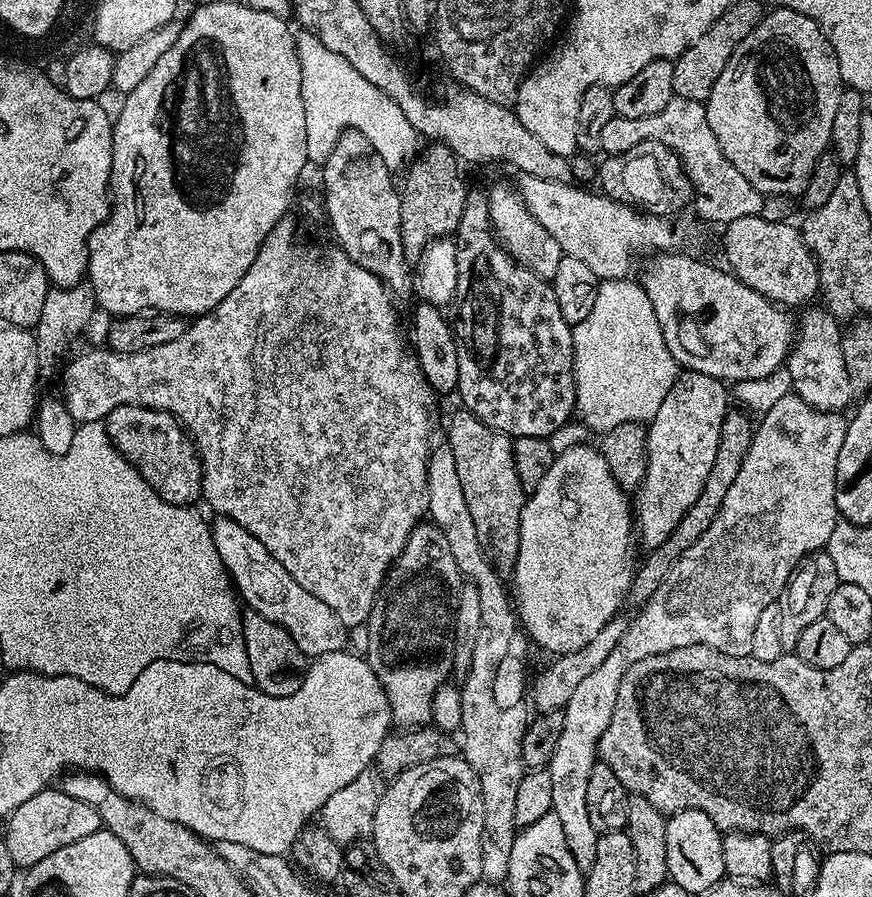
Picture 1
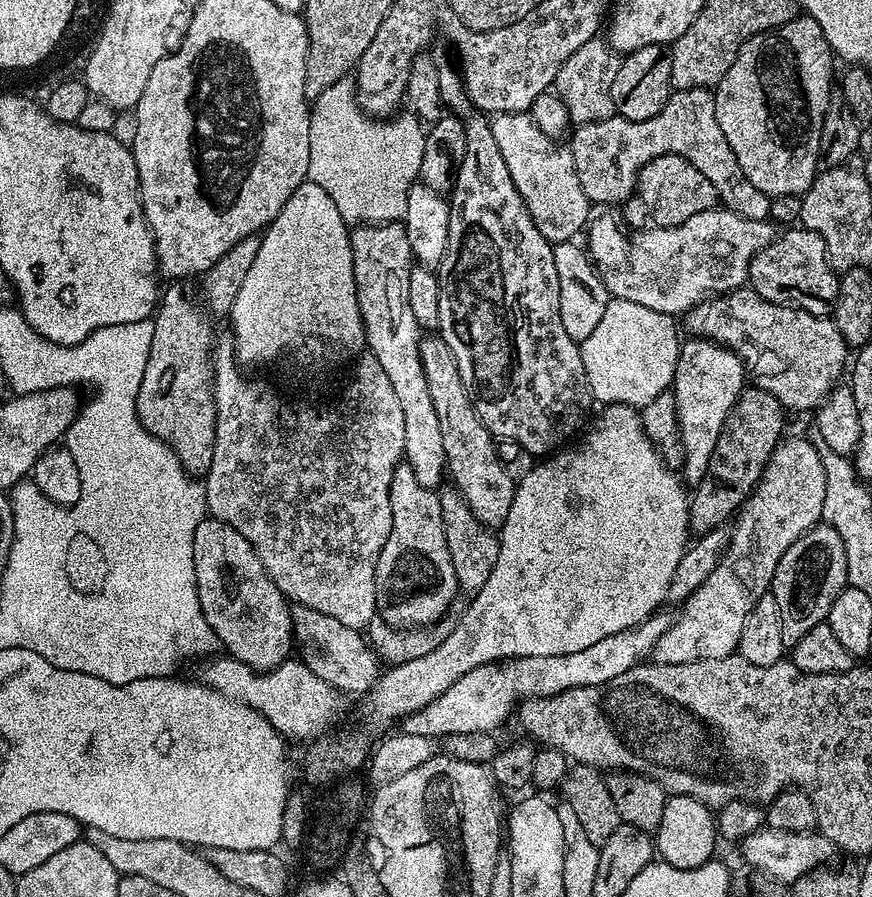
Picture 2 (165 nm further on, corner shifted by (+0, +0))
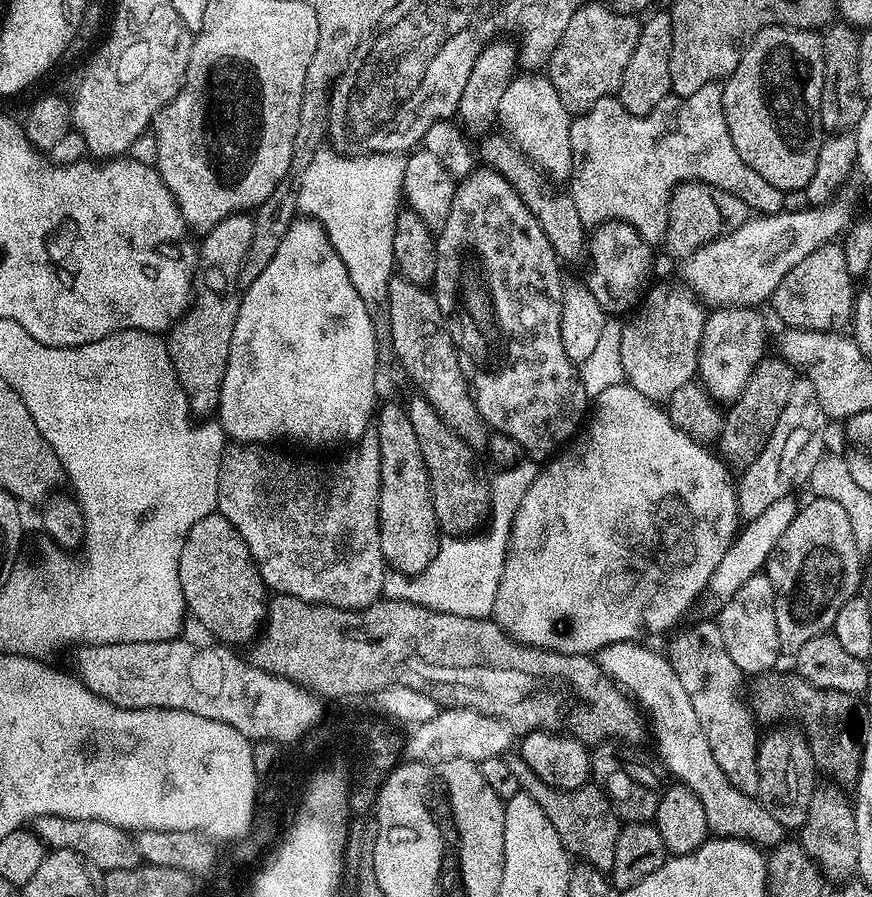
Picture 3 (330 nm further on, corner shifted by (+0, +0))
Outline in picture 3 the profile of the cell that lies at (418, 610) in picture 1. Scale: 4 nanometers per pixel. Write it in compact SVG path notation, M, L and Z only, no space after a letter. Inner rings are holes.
M381 403L374 416L374 435L380 451L380 541L385 565L389 569L403 572L405 576L413 577L426 570L426 566L434 558L442 533L434 514L426 466L422 462L422 450L418 450L418 437L414 435L414 426L410 426L407 407L403 403L396 403Z

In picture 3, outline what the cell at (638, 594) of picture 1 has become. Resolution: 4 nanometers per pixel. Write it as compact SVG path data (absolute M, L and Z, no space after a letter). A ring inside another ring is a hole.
M779 354L765 355L758 362L754 374L750 374L750 382L746 382L746 390L742 390L737 400L731 401L724 414L724 429L718 448L729 461L741 460L741 465L747 466L754 458L758 458L762 446L766 446L770 438L770 430L774 430L778 422L778 414L782 414L782 406L786 406L786 398L790 398L790 390L796 379L797 369Z

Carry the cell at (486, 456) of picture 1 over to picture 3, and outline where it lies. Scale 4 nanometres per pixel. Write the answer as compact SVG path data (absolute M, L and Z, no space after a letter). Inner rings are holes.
M396 274L388 281L388 336L393 357L404 367L404 372L417 384L419 395L434 406L434 410L468 443L473 450L483 449L488 442L490 431L480 417L476 403L472 401L472 393L468 381L462 374L462 366L458 362L458 354L454 342L450 338L450 330L442 318L442 310L438 310L435 295L425 285L410 282L404 276Z

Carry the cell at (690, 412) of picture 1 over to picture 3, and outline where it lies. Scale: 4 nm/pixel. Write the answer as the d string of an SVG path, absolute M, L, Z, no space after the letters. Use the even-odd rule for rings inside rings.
M716 306L704 317L698 380L718 402L737 400L750 382L750 374L766 355L764 320L752 306Z

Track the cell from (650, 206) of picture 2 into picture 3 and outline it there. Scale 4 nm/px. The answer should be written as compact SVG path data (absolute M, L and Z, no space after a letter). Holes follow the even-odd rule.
M689 181L687 184L680 184L672 191L668 203L666 217L668 229L664 232L664 244L668 247L670 255L677 256L680 262L684 262L699 248L707 246L711 240L717 240L720 236L741 228L748 219L750 209L746 206L746 202L742 202L742 198L709 184Z

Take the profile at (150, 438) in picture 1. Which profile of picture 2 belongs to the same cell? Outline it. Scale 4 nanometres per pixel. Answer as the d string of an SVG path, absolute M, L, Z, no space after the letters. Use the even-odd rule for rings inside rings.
M174 282L161 293L152 325L154 334L150 342L150 358L142 374L142 386L138 386L136 413L142 426L154 438L174 450L178 462L189 476L207 477L210 462L214 462L216 445L216 399L212 393L212 340L213 317L195 295L188 296L184 284Z

